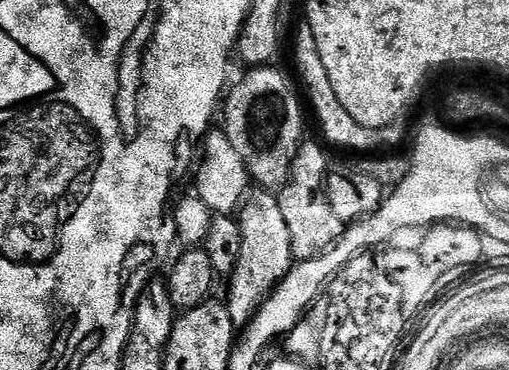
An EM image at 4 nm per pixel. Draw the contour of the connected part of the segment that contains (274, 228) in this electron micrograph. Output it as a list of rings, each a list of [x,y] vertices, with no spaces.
[[[267,189],[252,190],[244,198],[237,218],[241,229],[241,257],[237,257],[235,271],[229,276],[231,289],[225,302],[230,320],[237,329],[242,329],[254,318],[264,300],[270,298],[276,285],[291,272],[296,257],[289,241],[285,216],[281,214],[278,194]]]

